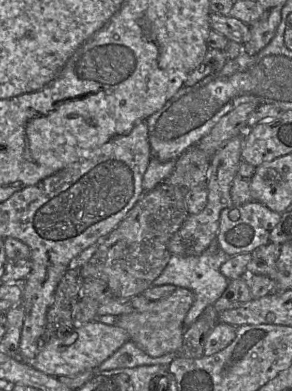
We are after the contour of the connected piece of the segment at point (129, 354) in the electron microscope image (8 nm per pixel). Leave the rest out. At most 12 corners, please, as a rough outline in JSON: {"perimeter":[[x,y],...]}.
{"perimeter":[[128,340],[96,371],[168,367],[176,355],[151,357]]}

